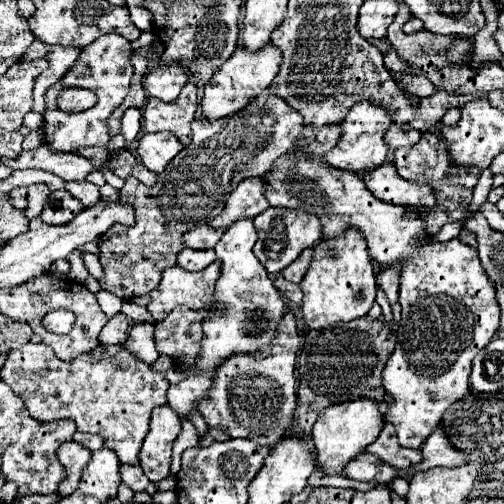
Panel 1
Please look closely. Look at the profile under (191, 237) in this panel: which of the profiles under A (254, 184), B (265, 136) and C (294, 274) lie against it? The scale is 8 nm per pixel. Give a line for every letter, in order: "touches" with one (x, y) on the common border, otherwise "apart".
A: touches (214, 227)
B: touches (187, 231)
C: apart

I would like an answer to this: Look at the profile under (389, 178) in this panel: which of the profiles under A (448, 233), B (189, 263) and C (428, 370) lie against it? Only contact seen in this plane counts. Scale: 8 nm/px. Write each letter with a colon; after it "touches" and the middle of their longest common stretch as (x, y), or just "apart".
A: apart
B: apart
C: touches (379, 198)

